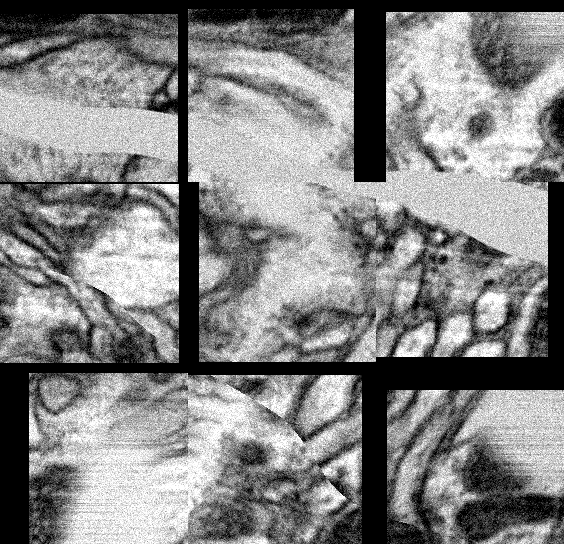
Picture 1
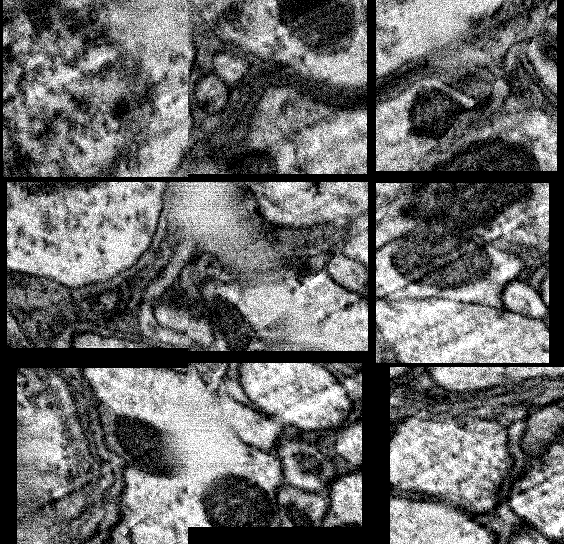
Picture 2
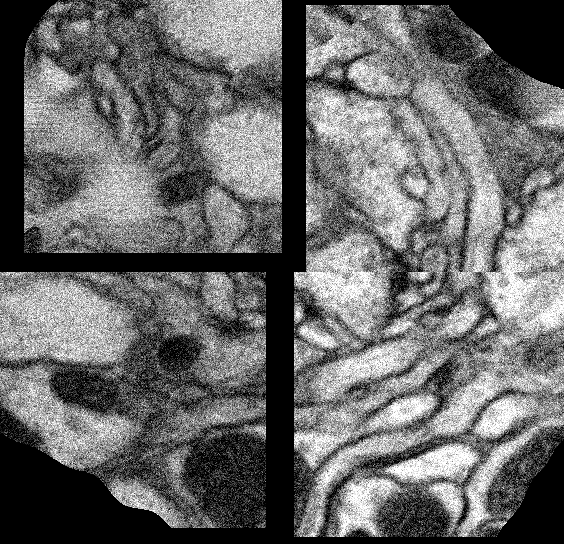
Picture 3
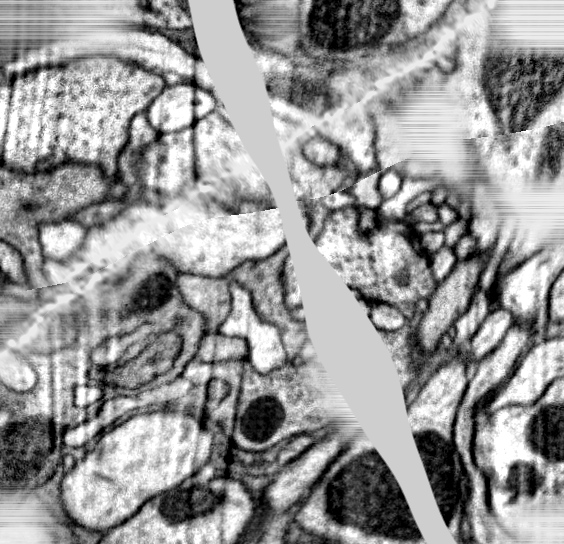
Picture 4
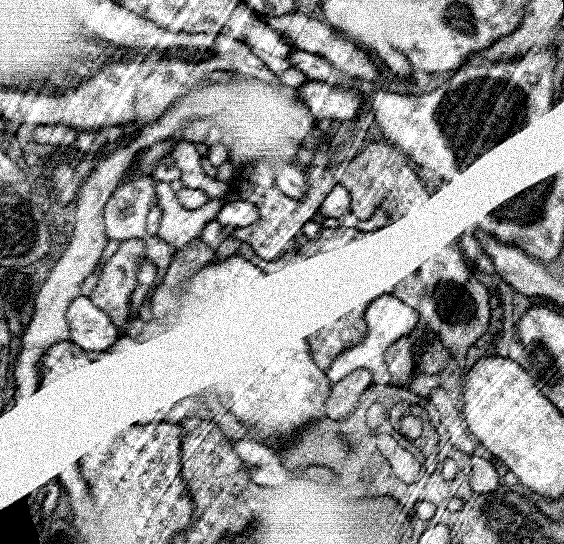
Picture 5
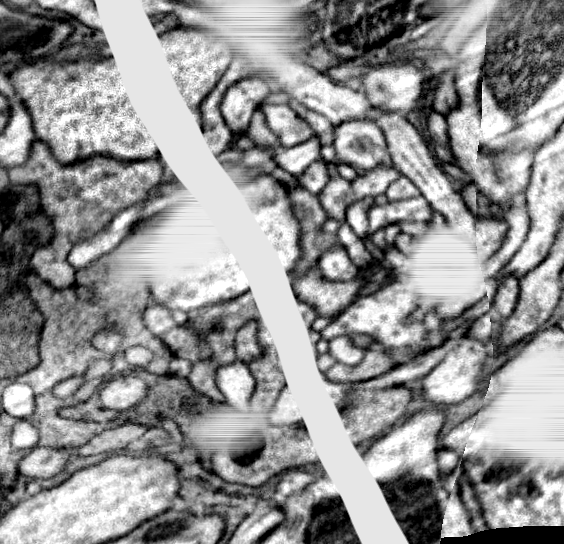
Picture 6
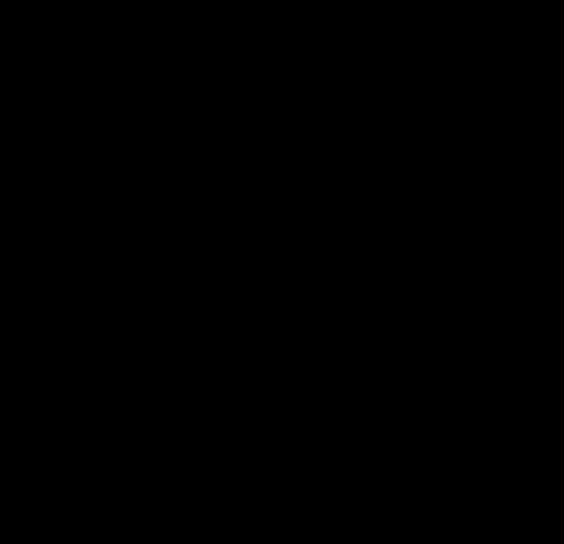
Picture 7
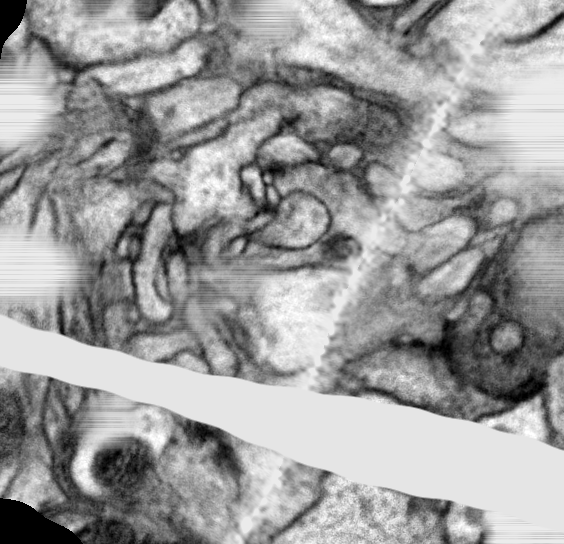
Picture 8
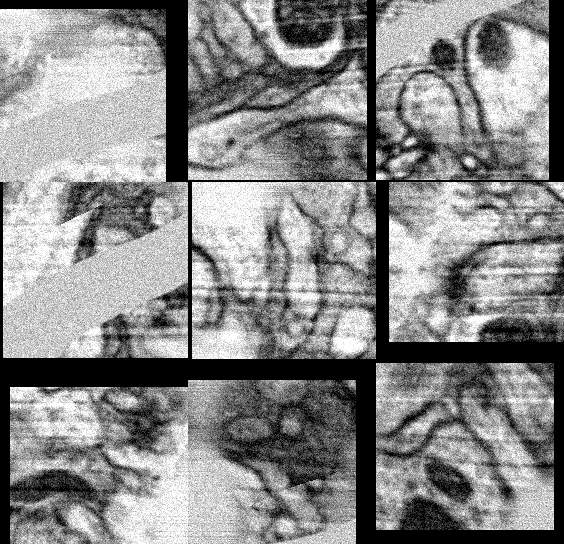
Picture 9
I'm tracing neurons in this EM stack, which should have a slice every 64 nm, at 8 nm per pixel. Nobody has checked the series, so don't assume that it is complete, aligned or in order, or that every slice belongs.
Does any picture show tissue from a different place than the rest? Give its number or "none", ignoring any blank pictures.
2

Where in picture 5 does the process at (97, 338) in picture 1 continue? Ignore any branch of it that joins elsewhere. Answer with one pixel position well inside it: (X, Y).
(324, 476)

